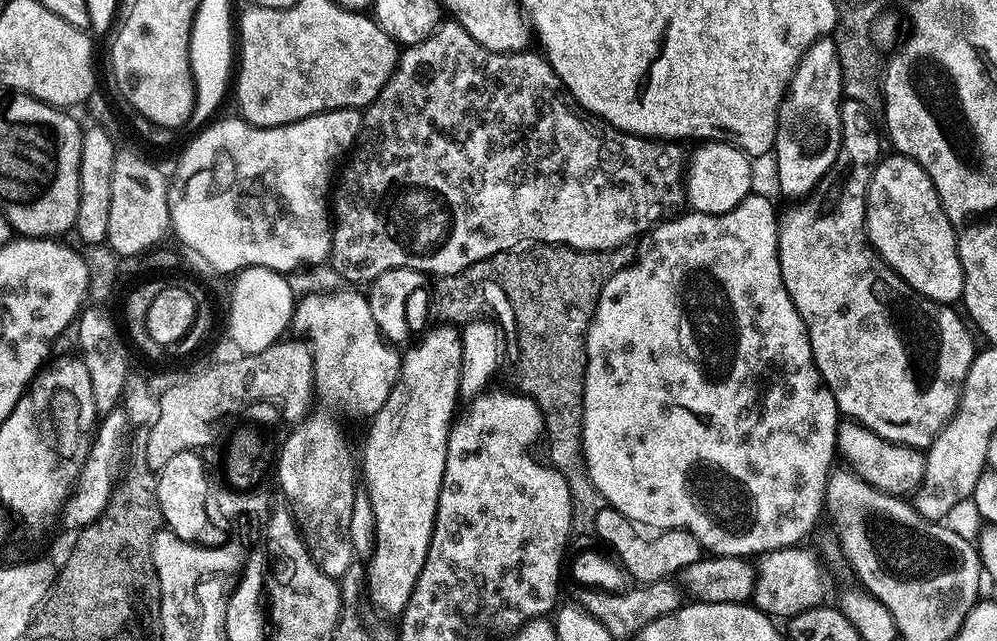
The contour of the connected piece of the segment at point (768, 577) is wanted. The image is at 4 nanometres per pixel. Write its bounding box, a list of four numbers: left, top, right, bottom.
[754,546,828,618]

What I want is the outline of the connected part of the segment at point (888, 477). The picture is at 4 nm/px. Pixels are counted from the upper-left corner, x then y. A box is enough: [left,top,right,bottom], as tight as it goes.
[836,418,926,498]

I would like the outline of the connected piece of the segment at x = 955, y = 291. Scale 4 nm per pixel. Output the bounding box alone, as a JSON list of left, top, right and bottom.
[868,154,964,304]

